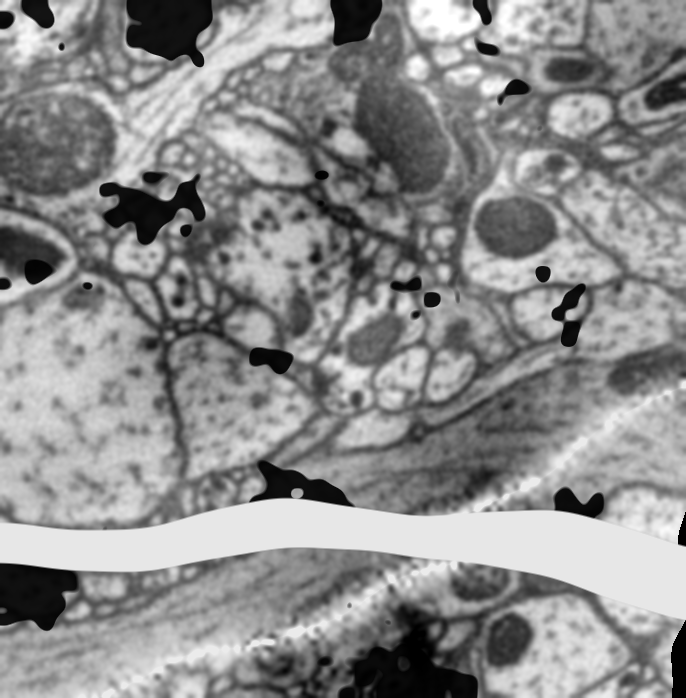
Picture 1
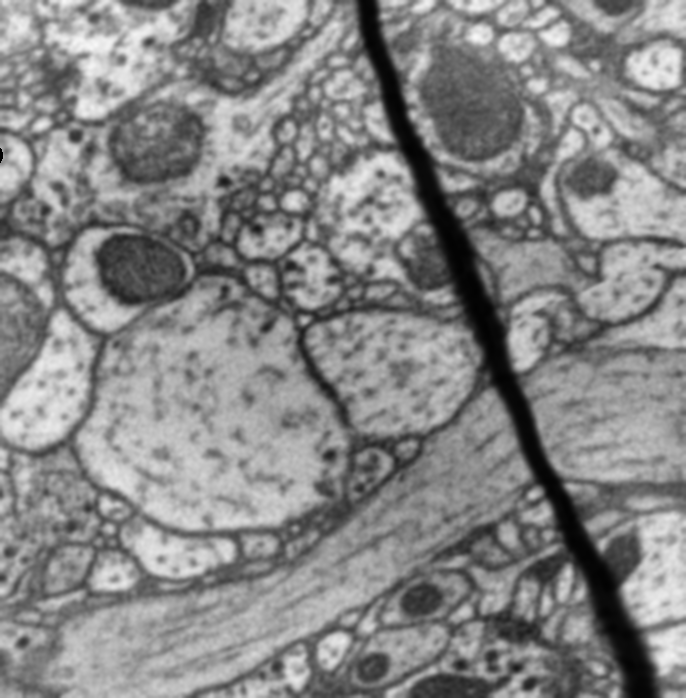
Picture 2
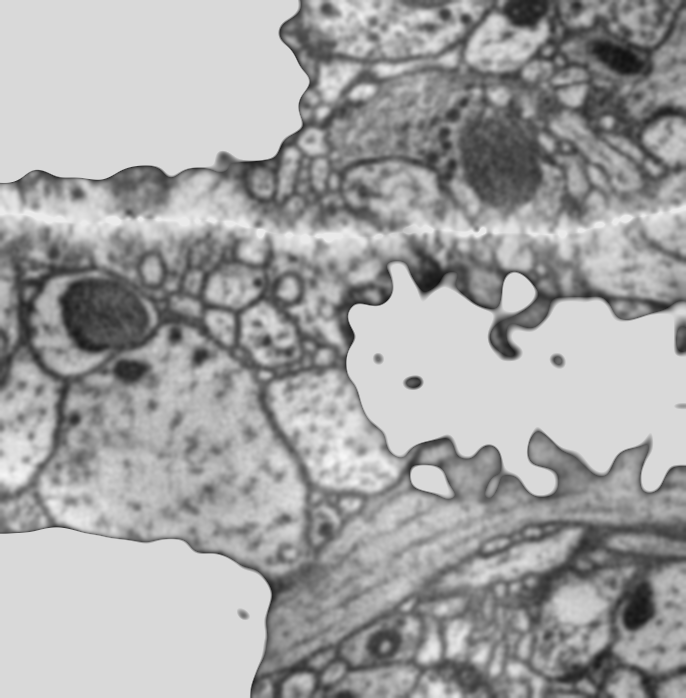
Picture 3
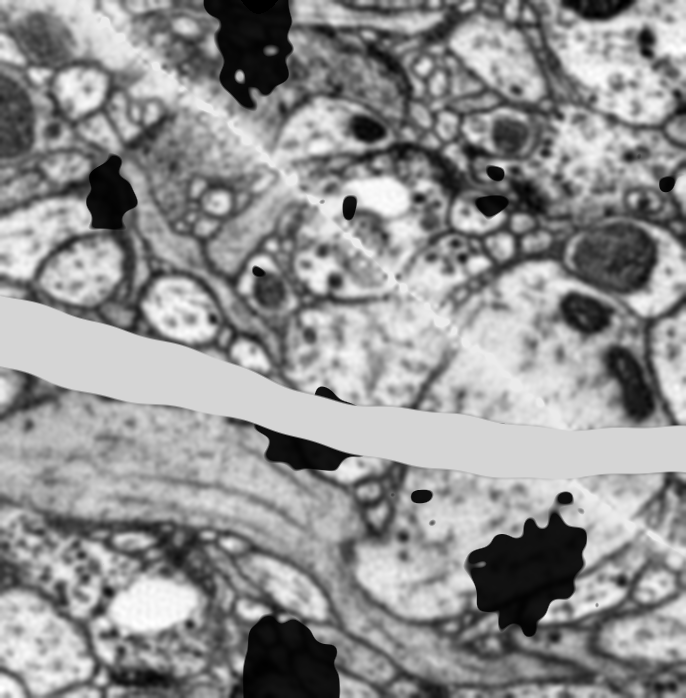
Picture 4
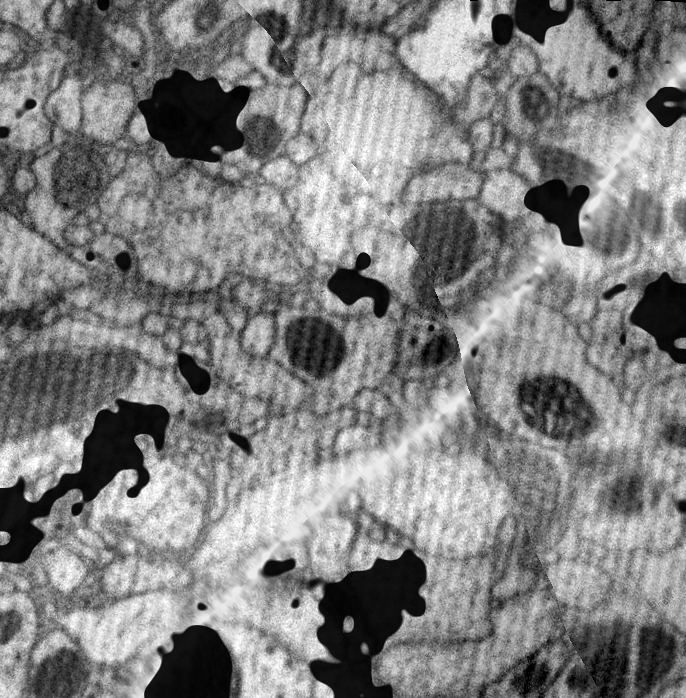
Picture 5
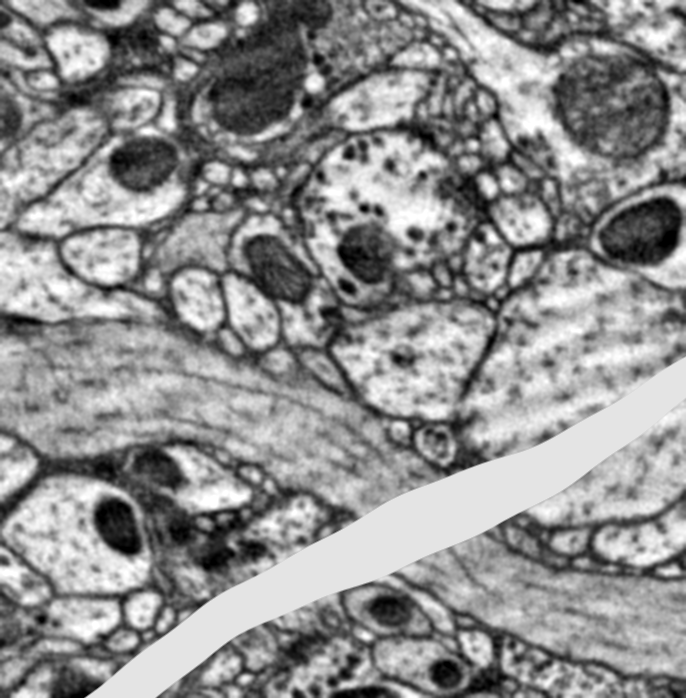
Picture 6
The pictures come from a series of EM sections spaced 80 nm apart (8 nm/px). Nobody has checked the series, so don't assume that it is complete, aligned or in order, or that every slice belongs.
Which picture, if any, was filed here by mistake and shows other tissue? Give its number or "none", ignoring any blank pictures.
5

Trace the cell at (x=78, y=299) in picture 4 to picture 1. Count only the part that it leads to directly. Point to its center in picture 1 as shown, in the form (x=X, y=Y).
(x=543, y=313)

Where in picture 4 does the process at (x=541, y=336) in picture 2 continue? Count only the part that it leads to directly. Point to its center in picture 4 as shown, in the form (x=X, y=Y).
(x=179, y=309)

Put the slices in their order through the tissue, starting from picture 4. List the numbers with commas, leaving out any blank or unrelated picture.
4, 3, 2, 6, 1

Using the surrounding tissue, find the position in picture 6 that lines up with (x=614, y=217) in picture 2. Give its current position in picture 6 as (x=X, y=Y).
(x=124, y=202)

